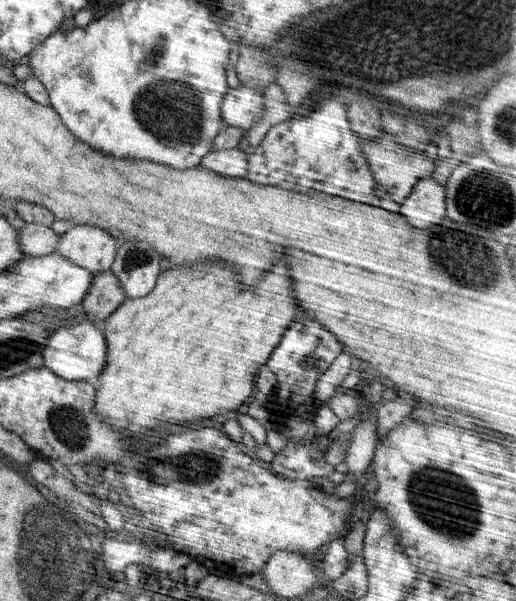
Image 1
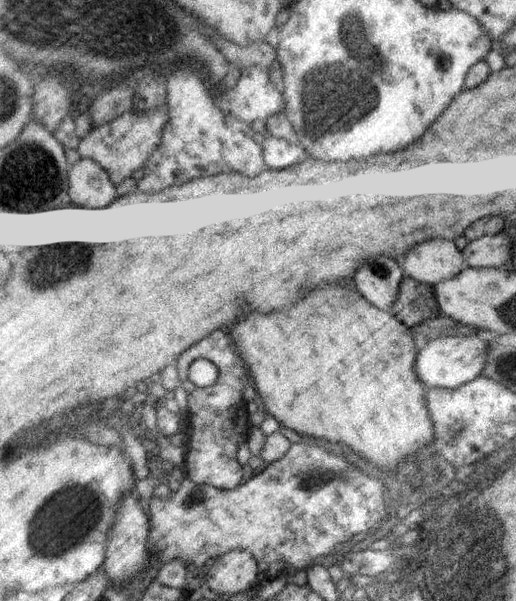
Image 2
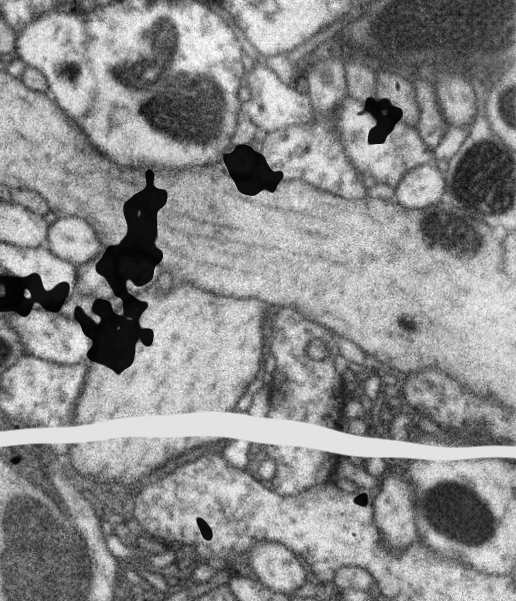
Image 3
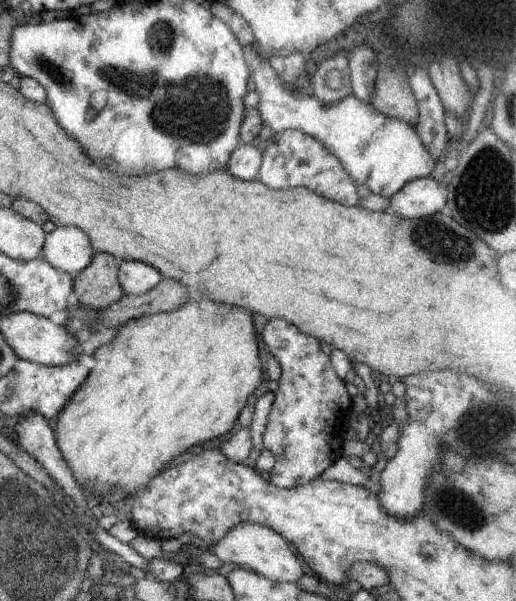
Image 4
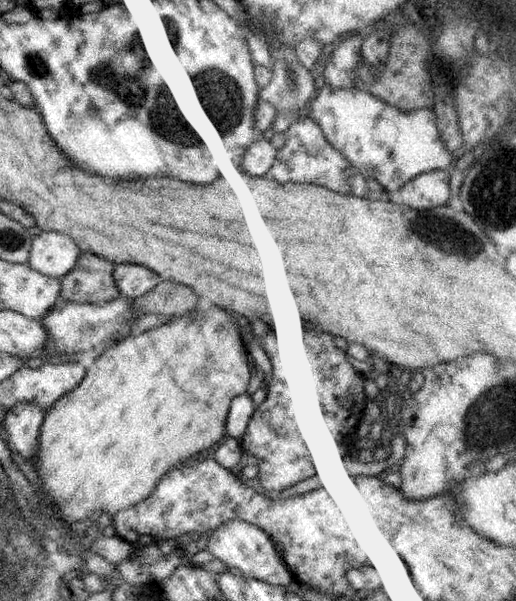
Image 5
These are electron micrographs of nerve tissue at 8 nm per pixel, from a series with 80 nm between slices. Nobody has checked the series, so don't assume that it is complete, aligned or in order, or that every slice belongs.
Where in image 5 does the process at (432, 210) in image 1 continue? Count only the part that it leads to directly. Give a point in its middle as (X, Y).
(431, 190)

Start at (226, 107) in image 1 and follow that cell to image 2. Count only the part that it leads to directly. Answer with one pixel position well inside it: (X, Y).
(253, 98)

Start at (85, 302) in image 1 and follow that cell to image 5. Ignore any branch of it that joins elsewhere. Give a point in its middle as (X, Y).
(90, 282)

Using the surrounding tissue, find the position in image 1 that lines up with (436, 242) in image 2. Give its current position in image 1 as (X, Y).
(80, 230)

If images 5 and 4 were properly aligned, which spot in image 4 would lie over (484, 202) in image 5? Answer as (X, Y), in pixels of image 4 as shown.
(472, 208)

